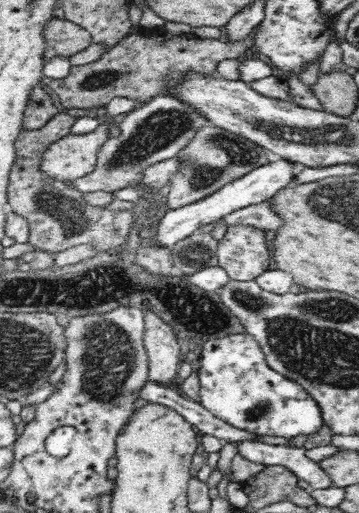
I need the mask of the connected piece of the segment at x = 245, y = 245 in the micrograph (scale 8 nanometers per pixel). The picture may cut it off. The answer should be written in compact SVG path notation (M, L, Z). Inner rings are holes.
M235 225L218 242L219 267L229 274L231 280L253 281L268 271L271 256L264 232L248 225Z

